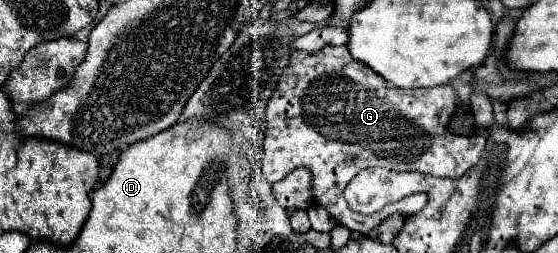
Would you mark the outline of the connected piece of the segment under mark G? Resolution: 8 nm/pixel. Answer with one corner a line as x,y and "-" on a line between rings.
325,48
319,52
293,52
289,66
283,72
273,96
267,104
267,128
265,128
265,150
263,150
262,173
273,184
283,180
289,170
305,166
313,172
313,198
319,206
323,206
339,224
349,230
369,234
379,220
385,216
361,216
347,206
343,198
343,190
349,180
365,170
383,166
389,170
405,170
405,172
423,172
439,178
459,178
471,166
475,166
481,158
481,150
485,148
485,138
481,136
457,136
449,130
449,122
459,104
459,96
455,90
445,86
435,88
419,88
419,90
403,90
391,86
379,74
375,74
369,66
353,60
347,48

